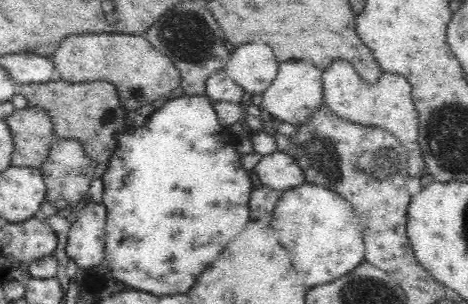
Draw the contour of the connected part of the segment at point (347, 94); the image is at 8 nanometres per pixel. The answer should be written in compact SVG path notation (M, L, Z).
M334 59L322 73L323 103L336 115L348 121L367 126L380 127L390 132L408 151L406 170L410 176L426 175L426 165L422 161L418 137L418 112L411 96L410 83L402 76L383 71L380 81L374 84L362 80L354 66L346 60Z

